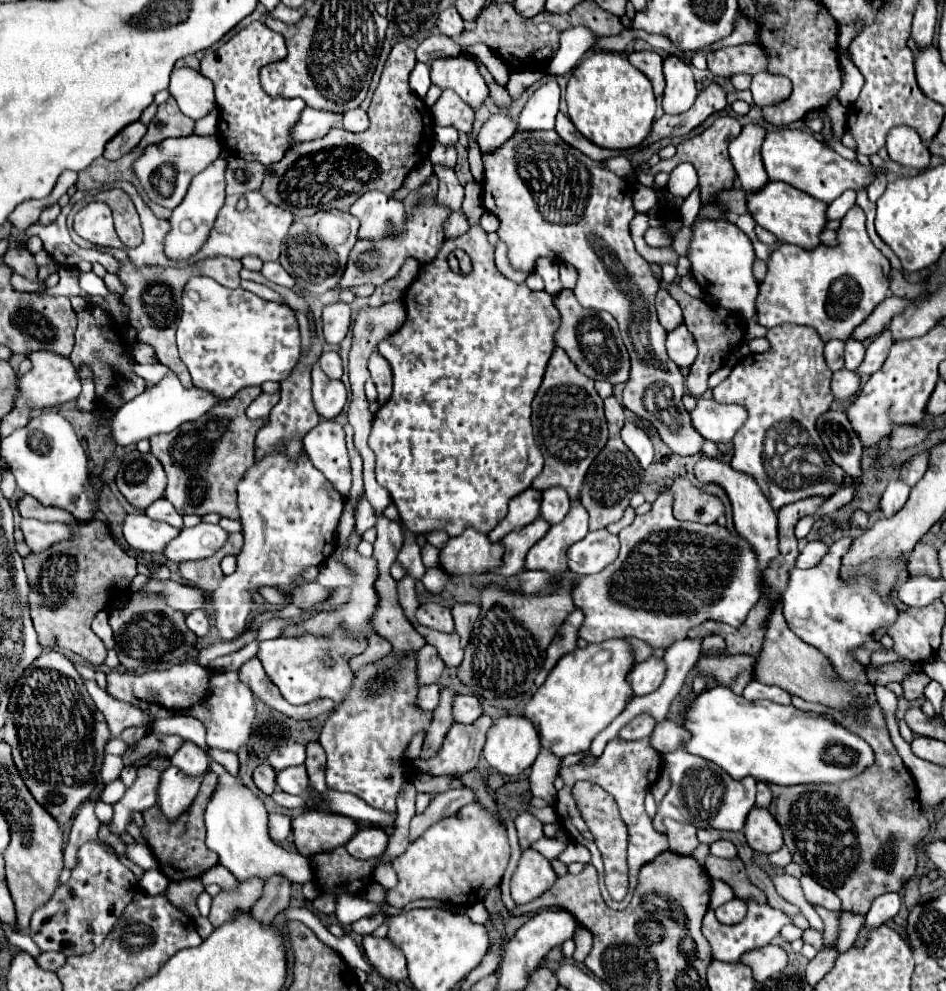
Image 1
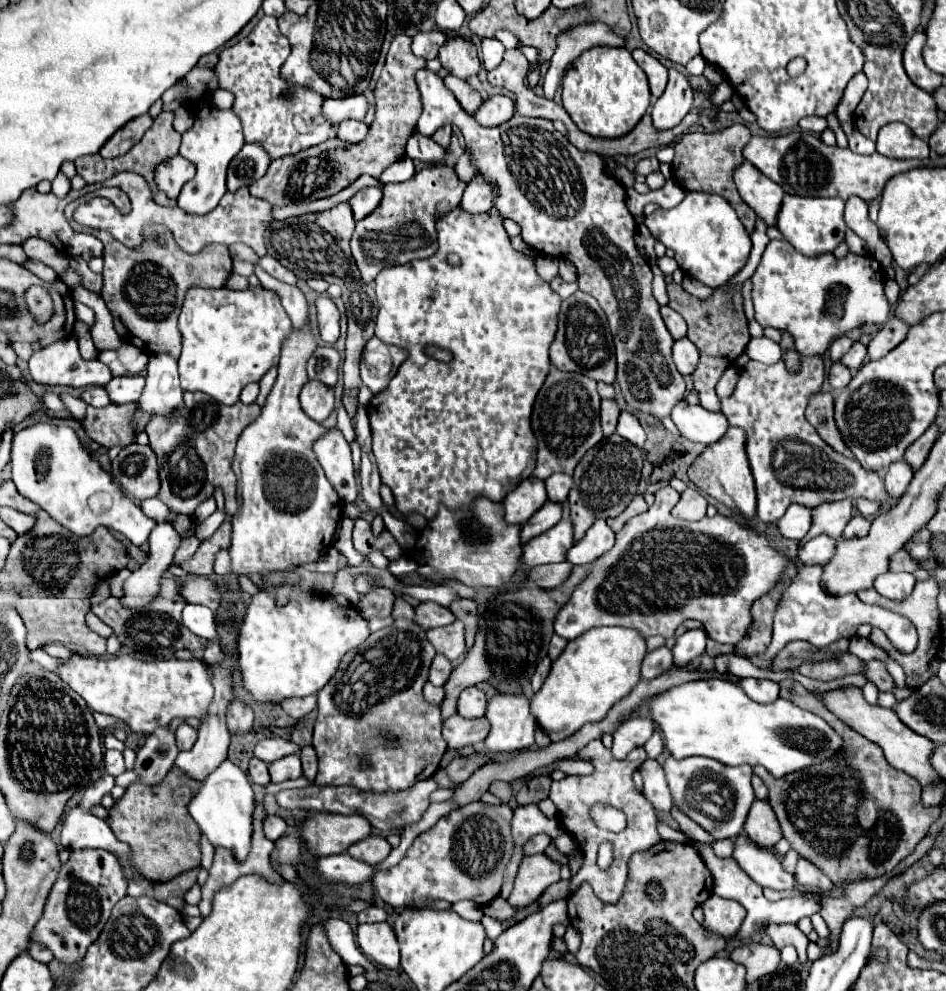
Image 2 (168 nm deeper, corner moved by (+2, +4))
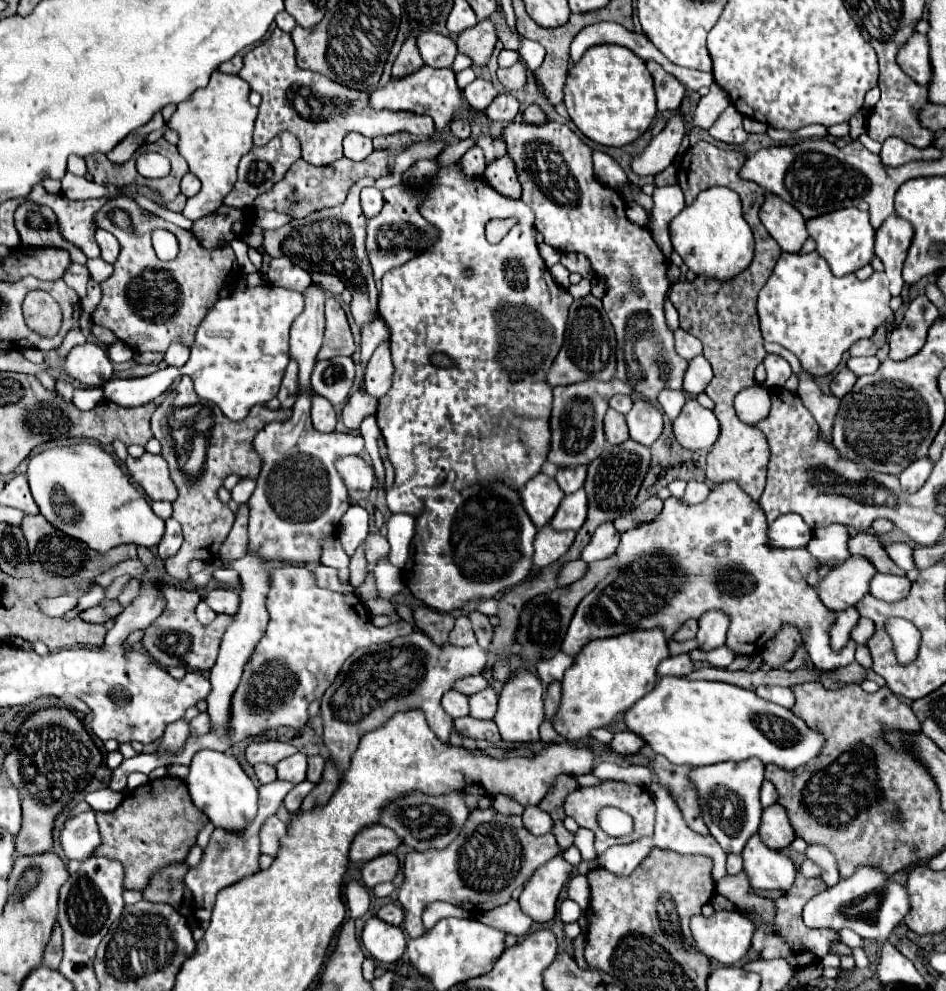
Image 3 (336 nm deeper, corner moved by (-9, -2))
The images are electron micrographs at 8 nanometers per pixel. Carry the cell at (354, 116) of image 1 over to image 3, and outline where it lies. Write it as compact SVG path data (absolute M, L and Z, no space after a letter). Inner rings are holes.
M349 133L343 139L343 155L351 161L363 161L365 157L369 157L373 153L373 145L371 139L359 135L359 133Z

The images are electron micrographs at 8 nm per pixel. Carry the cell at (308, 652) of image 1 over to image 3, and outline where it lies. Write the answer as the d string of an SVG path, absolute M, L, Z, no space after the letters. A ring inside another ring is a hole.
M277 567L271 571L269 581L271 587L265 603L269 611L269 625L243 669L239 689L235 689L231 697L229 735L219 737L215 731L209 731L203 737L189 735L183 745L183 753L153 751L123 759L123 763L113 771L109 783L113 791L123 791L127 785L127 775L133 771L151 773L157 767L189 765L191 757L205 747L227 751L235 743L247 737L255 737L267 729L281 725L301 729L309 719L309 703L321 699L321 693L325 693L325 689L333 683L341 665L353 655L355 649L367 647L371 643L387 643L413 631L411 623L407 621L397 621L381 629L375 627L369 613L365 611L363 601L355 593L335 593L317 587L315 575L305 567Z

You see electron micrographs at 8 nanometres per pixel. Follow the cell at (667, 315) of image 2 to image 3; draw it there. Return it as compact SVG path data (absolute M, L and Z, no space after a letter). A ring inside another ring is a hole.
M677 329L675 331L675 351L679 353L679 357L691 361L693 357L701 355L701 341L697 337L693 337L691 333Z

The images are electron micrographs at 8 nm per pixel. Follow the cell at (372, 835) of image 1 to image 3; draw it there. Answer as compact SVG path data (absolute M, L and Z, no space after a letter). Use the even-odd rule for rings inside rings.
M381 855L377 859L371 859L363 867L363 885L367 889L373 889L379 883L393 881L399 871L399 861L395 855Z

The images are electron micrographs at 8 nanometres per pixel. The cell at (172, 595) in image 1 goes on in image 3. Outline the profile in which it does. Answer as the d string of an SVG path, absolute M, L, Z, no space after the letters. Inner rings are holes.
M213 589L205 595L205 601L215 613L225 613L225 615L235 615L239 609L239 595L233 589Z

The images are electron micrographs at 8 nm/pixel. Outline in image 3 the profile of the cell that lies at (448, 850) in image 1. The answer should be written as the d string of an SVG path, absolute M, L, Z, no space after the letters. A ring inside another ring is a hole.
M493 807L489 809L475 809L471 811L465 827L461 829L459 837L447 845L445 849L429 849L429 851L413 851L407 855L405 863L403 863L403 885L397 891L397 899L405 911L405 931L411 939L421 937L423 935L423 923L421 923L421 915L423 909L435 901L447 901L453 903L457 907L469 909L469 911L489 911L493 907L499 907L503 903L507 903L511 899L511 893L521 887L537 867L541 867L543 863L547 863L549 859L553 859L555 855L559 855L561 849L553 837L553 833L547 833L543 837L535 837L531 833L527 833L527 829L521 823L521 817L515 815L501 815L497 813Z

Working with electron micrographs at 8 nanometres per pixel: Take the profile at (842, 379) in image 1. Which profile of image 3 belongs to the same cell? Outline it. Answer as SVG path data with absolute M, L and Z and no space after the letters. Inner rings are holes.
M841 369L841 371L835 375L835 379L831 381L831 393L841 399L843 395L847 395L847 393L853 389L855 381L857 381L857 375L855 375L855 373L851 373L849 369Z

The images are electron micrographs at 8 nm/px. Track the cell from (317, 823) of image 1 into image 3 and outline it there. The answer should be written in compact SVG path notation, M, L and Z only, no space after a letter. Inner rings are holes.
M375 825L375 827L365 827L355 841L351 843L351 861L371 861L379 855L393 853L401 845L399 837L395 831L387 829L385 825Z

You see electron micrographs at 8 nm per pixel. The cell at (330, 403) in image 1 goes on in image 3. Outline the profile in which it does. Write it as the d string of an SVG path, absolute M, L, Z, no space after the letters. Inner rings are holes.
M313 395L311 417L313 417L313 425L315 425L317 431L323 431L323 433L335 431L335 423L337 423L335 409L333 409L333 405L329 401L325 401L319 395Z

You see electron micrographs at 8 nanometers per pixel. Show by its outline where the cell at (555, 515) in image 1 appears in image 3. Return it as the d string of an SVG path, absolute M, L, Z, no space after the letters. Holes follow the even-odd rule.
M575 467L575 469L557 469L555 481L563 489L563 493L575 493L577 489L583 487L583 481L587 477L587 467Z

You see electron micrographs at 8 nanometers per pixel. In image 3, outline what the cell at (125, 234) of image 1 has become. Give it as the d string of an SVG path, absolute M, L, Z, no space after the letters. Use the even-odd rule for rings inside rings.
M129 197L107 201L97 213L97 223L119 239L121 253L113 265L113 275L101 283L103 297L97 311L91 315L93 325L111 329L125 345L139 353L167 351L167 345L175 339L191 347L195 331L209 309L209 291L211 305L215 305L225 291L223 281L227 281L231 273L235 273L233 285L237 285L239 267L233 249L203 249L191 231L173 225L173 235L179 241L179 255L173 261L161 261L151 245L151 231L161 229L163 219L139 209L139 205ZM109 209L123 209L131 219L131 231L119 229L109 219Z

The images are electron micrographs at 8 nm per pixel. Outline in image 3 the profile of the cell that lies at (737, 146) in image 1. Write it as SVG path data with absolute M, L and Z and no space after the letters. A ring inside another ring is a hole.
M765 195L765 203L761 207L759 217L783 253L797 255L801 251L809 233L803 215L795 207L787 205L779 197Z

